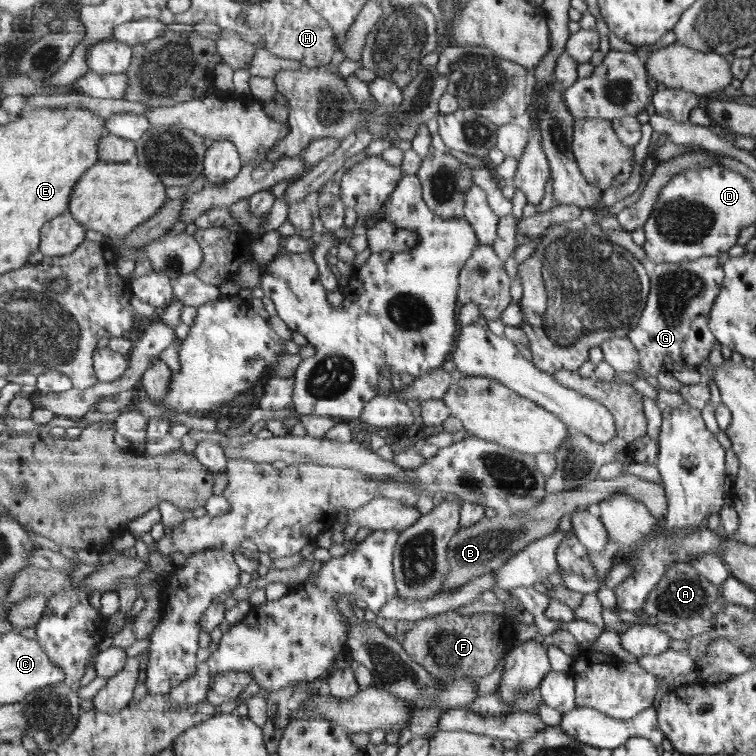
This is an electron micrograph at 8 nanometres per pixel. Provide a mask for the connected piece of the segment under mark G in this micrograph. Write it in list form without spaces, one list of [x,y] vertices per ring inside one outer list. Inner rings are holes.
[[[701,257],[693,261],[680,263],[656,263],[649,271],[651,276],[650,295],[639,326],[633,328],[629,338],[635,343],[641,354],[641,368],[637,372],[657,376],[659,372],[672,370],[697,369],[715,345],[720,344],[710,327],[710,316],[713,305],[721,293],[725,269],[718,257]]]

